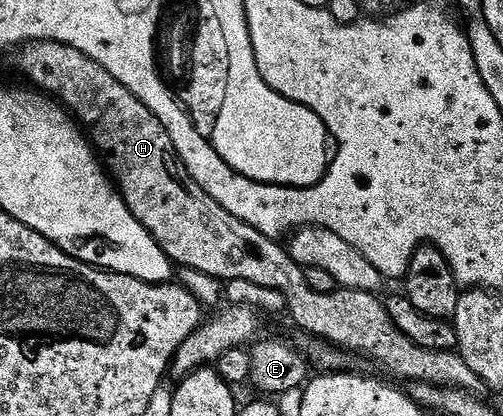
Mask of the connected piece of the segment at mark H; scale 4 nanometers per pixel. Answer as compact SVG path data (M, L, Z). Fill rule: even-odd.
M31 42L21 47L20 53L22 70L30 77L29 85L57 100L85 127L91 143L100 151L105 169L114 185L118 187L118 193L128 204L132 216L136 216L136 220L144 224L146 231L154 237L156 244L160 244L160 248L169 256L175 267L187 266L198 274L219 278L219 283L222 284L232 280L252 280L252 284L276 288L286 297L288 314L294 317L294 322L300 329L307 330L307 335L332 342L355 355L363 354L390 373L406 378L407 383L427 382L433 386L456 386L459 390L471 392L483 389L480 376L476 376L476 372L472 372L472 368L464 364L457 352L428 352L428 348L412 344L412 340L408 340L408 336L404 336L404 332L400 332L400 328L392 324L392 316L388 316L386 303L378 294L341 288L332 292L315 292L308 285L306 271L296 264L296 260L292 260L289 249L281 241L270 238L264 232L252 228L252 224L244 224L236 216L232 216L232 212L216 204L216 200L212 200L212 196L208 196L208 192L204 192L204 188L194 182L194 177L186 171L182 158L172 144L172 136L168 136L158 117L96 60L59 42Z

